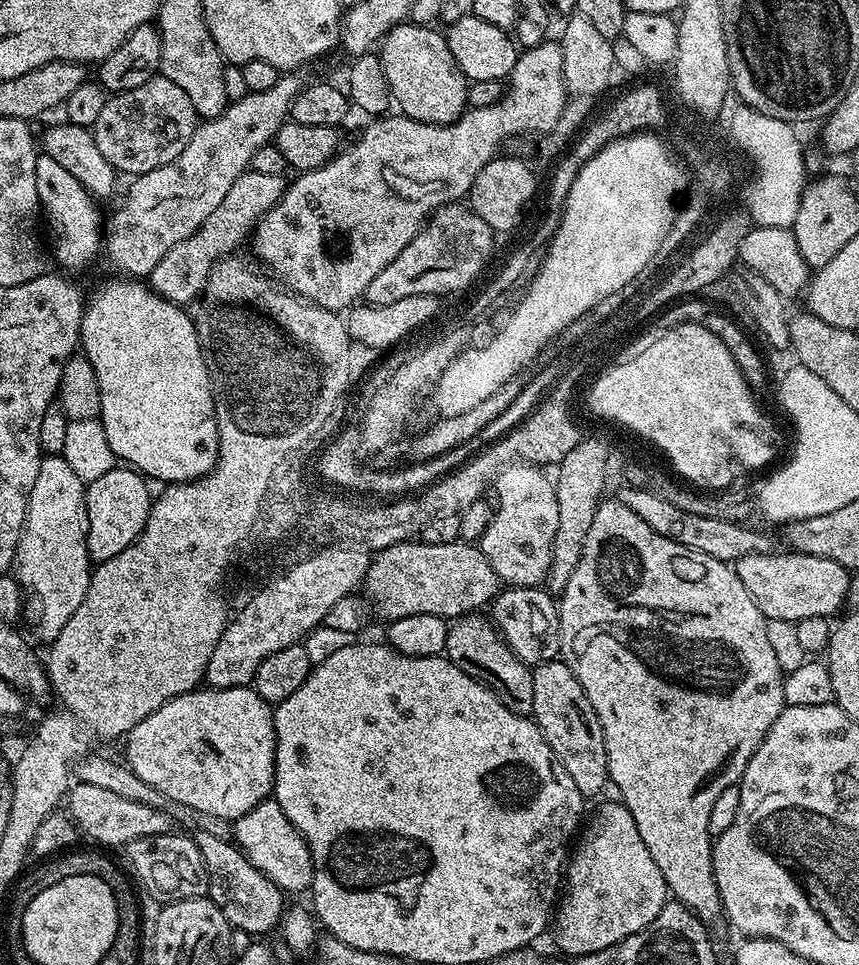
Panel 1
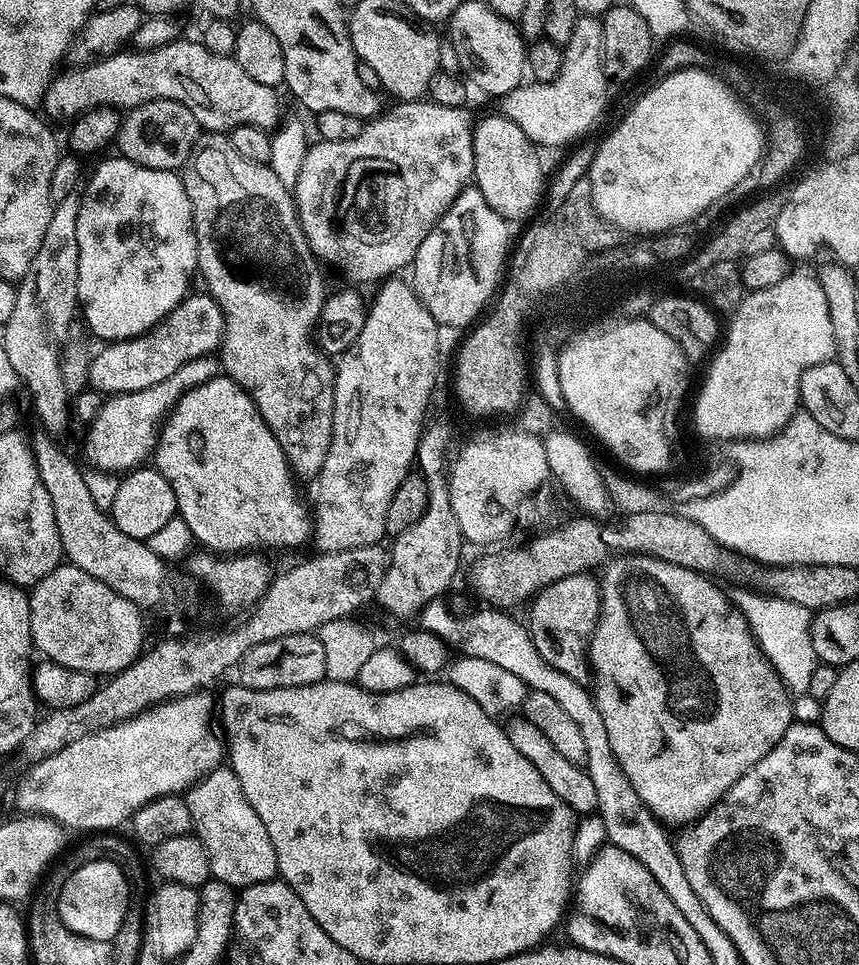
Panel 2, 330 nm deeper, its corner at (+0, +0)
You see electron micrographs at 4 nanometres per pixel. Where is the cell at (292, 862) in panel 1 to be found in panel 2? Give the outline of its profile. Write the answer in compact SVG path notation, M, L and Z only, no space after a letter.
M231 766L215 768L203 776L197 784L187 789L186 799L194 835L202 842L202 846L206 846L206 854L210 854L210 870L215 879L228 883L235 890L277 879L276 855L274 845L270 843L270 834L266 834L266 826L262 826L262 818L258 818L254 806L246 802L246 794L242 794L242 782L238 782L238 774L234 774Z

